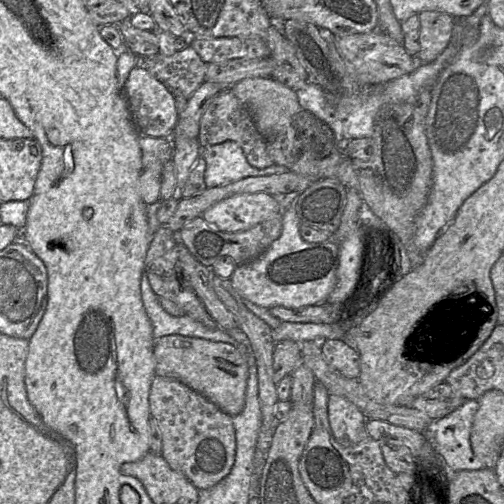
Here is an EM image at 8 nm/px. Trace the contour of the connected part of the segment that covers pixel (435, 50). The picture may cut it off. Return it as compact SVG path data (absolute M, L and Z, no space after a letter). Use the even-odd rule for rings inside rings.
M423 11L420 20L420 51L416 55L421 63L434 61L448 46L453 35L455 19L438 11Z

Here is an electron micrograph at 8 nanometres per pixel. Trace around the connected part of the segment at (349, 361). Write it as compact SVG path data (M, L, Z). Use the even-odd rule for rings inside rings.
M343 338L327 339L321 347L325 360L349 378L359 378L360 357L357 350Z

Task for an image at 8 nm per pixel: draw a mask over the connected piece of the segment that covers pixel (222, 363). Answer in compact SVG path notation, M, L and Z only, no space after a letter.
M168 335L155 341L153 353L155 375L180 381L230 416L242 412L249 369L247 360L234 346L201 338Z

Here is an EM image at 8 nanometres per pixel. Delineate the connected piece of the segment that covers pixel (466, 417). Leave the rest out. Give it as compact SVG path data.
M468 399L449 415L432 421L424 431L448 472L485 468L474 454L470 441L478 408L478 400Z

